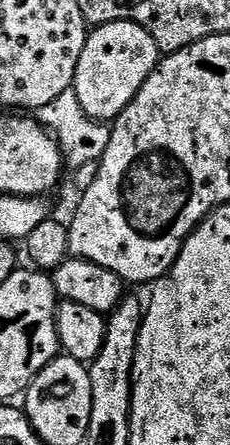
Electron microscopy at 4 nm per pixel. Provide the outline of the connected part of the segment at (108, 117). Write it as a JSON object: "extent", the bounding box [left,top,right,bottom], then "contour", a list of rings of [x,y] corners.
{"extent":[73,23,159,121],"contour":[[[102,23],[88,32],[83,53],[79,57],[77,76],[73,78],[76,96],[82,109],[93,120],[113,121],[124,111],[125,106],[139,93],[139,89],[147,81],[147,77],[159,62],[159,52],[155,41],[138,23]]]}

